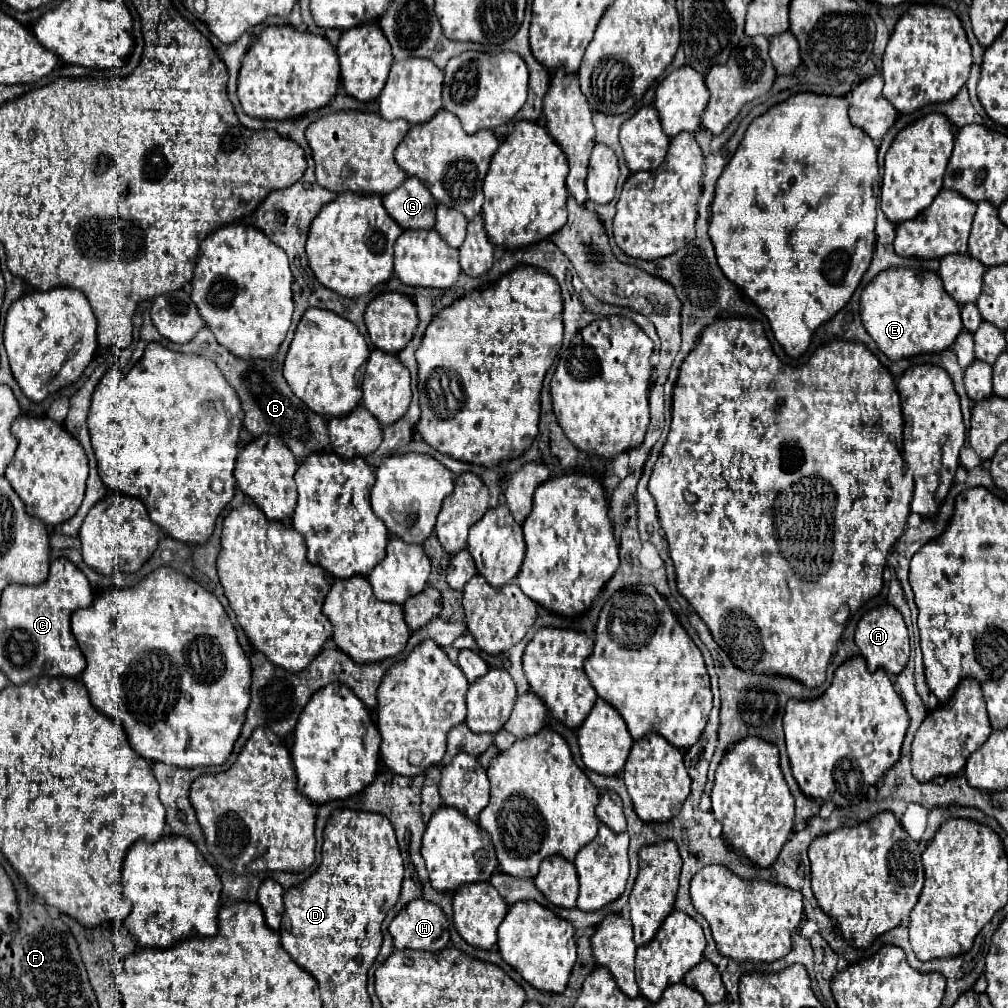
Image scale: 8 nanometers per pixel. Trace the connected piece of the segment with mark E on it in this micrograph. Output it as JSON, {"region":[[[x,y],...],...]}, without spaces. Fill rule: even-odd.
{"region":[[[887,269],[861,293],[861,321],[891,361],[949,349],[963,329],[959,313],[961,309],[957,301],[945,293],[941,277],[929,271],[917,275],[909,269]]]}

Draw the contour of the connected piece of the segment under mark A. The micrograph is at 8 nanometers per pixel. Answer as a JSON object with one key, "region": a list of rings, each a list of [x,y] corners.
{"region":[[[883,605],[879,609],[869,611],[855,629],[855,645],[861,651],[861,657],[867,661],[869,671],[883,669],[889,675],[897,675],[905,669],[909,661],[909,635],[901,613],[893,605]]]}

